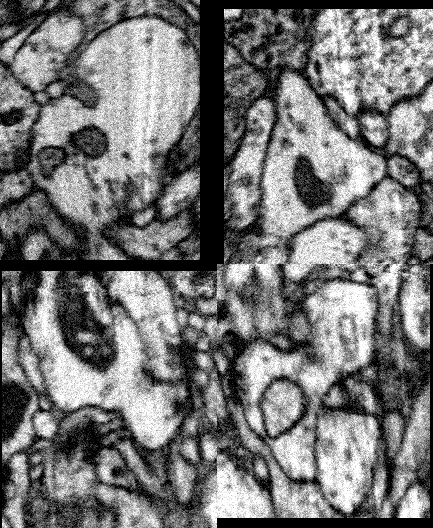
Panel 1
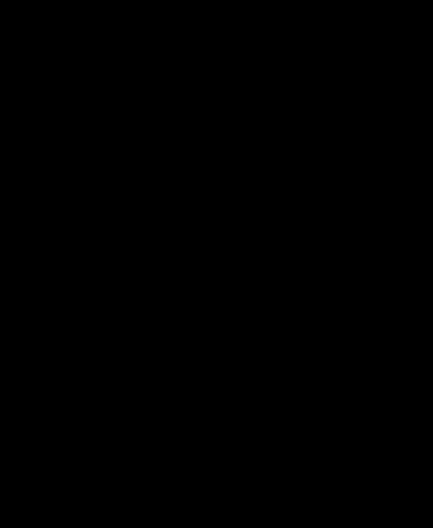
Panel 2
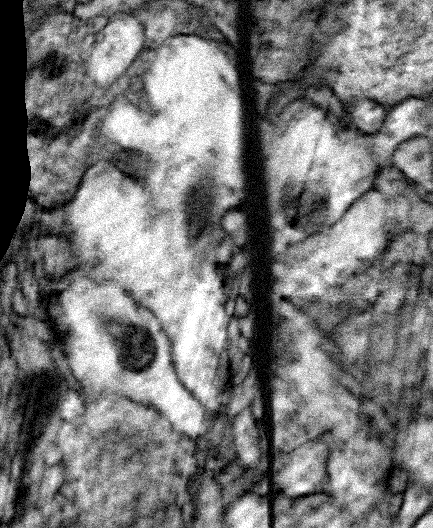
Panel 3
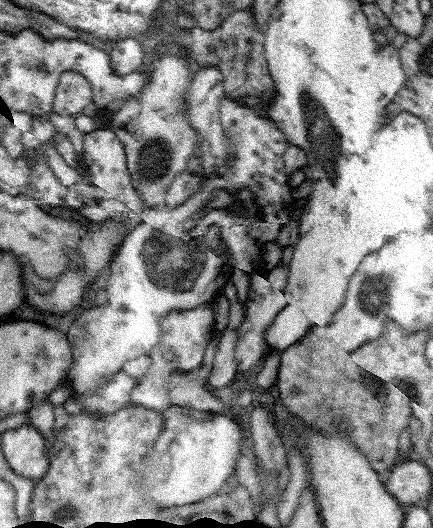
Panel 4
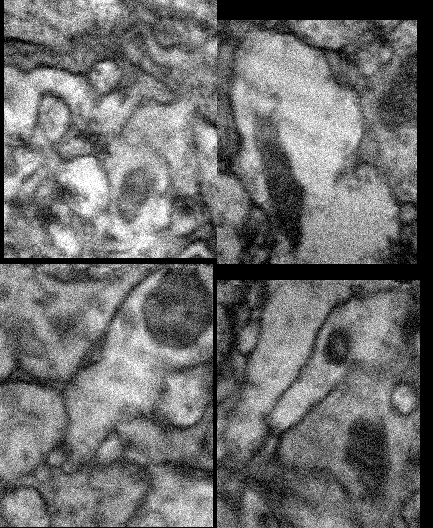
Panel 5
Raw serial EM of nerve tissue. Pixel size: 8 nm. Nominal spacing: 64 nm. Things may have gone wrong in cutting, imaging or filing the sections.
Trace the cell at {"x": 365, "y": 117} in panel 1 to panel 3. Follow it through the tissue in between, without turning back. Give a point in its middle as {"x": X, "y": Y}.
{"x": 368, "y": 117}

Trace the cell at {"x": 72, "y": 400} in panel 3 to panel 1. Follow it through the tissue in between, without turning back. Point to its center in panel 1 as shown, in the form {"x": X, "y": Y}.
{"x": 47, "y": 423}

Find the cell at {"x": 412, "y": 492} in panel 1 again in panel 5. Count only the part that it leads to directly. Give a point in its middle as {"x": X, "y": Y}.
{"x": 24, "y": 513}

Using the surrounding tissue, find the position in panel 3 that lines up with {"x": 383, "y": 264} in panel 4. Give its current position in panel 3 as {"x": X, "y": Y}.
{"x": 131, "y": 318}

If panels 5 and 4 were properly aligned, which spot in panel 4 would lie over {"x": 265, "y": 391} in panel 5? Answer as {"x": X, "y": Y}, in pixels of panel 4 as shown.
{"x": 265, "y": 307}

